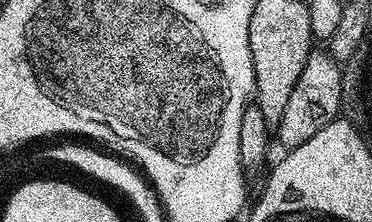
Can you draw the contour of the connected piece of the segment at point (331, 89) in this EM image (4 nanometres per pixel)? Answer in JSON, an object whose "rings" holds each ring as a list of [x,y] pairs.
{"rings":[[[313,50],[303,66],[299,80],[291,89],[291,98],[283,110],[283,118],[275,125],[275,136],[281,139],[282,149],[297,148],[307,138],[319,134],[323,126],[338,119],[341,112],[341,70],[342,65],[329,55],[328,51]]]}

